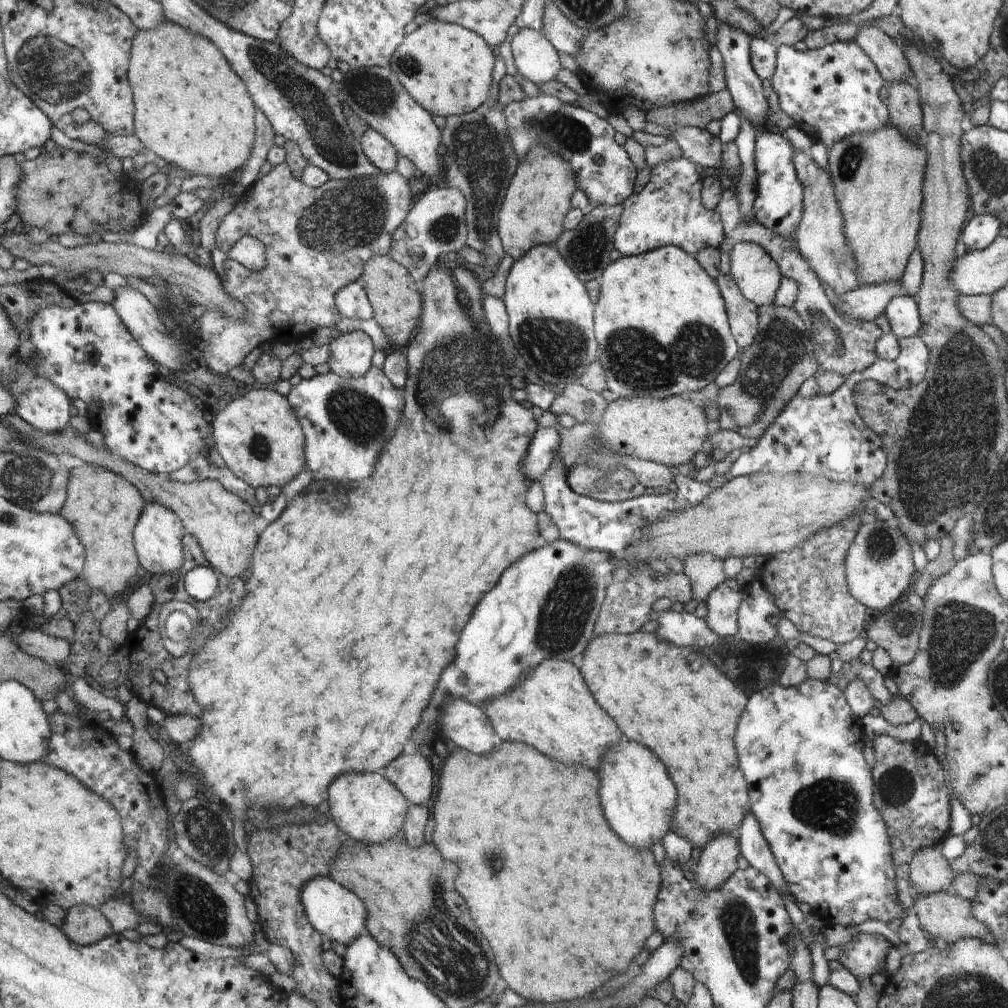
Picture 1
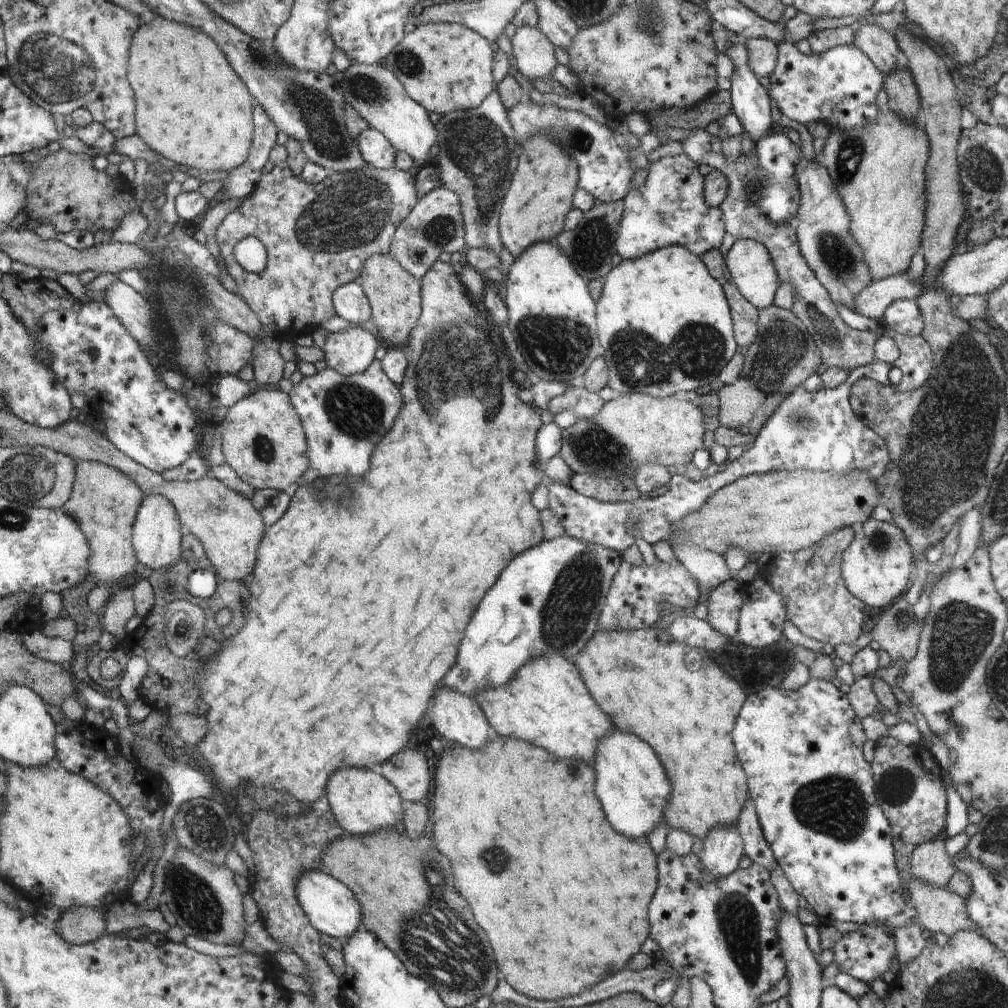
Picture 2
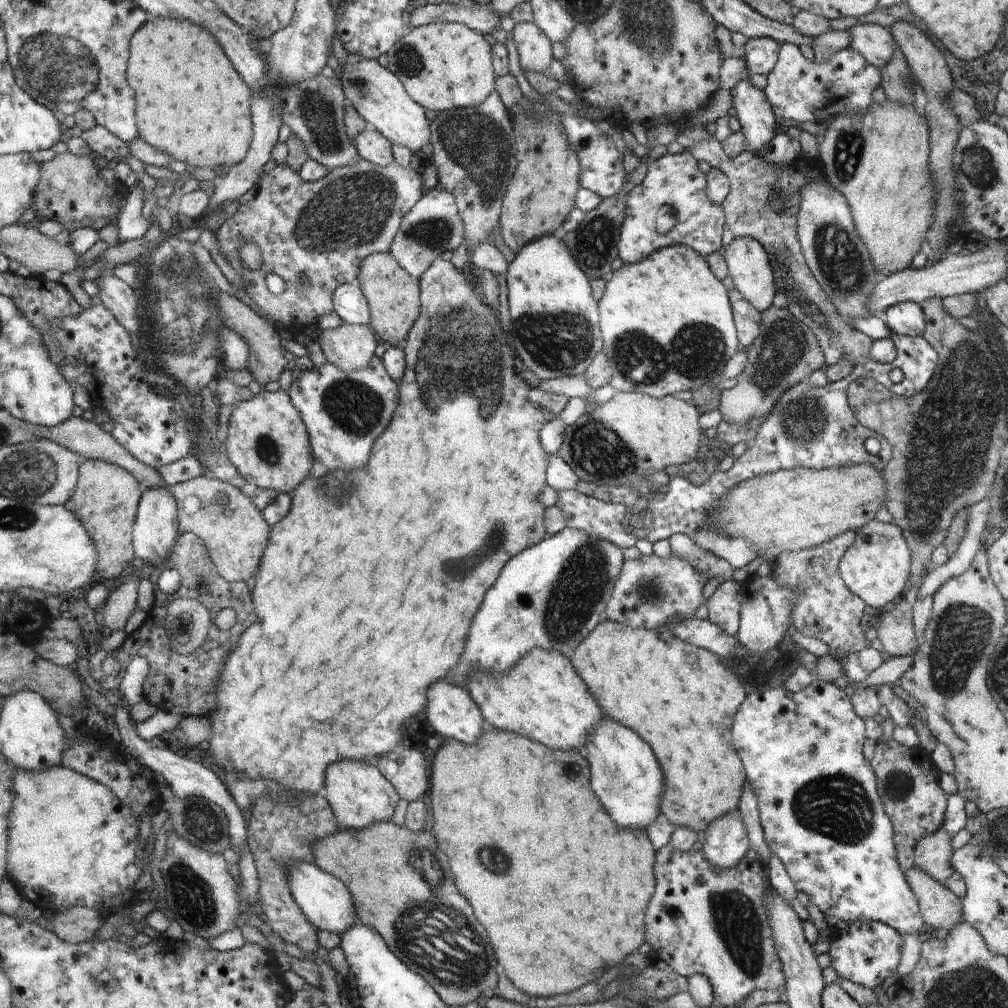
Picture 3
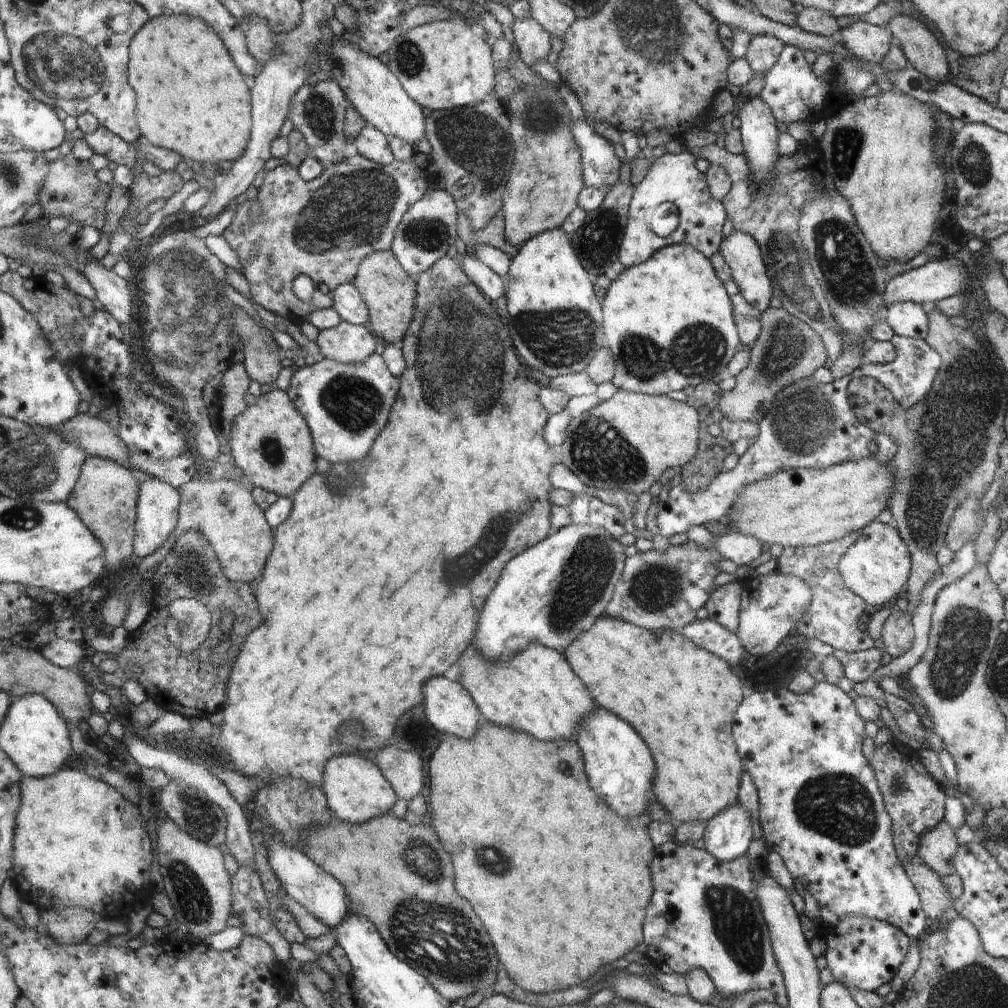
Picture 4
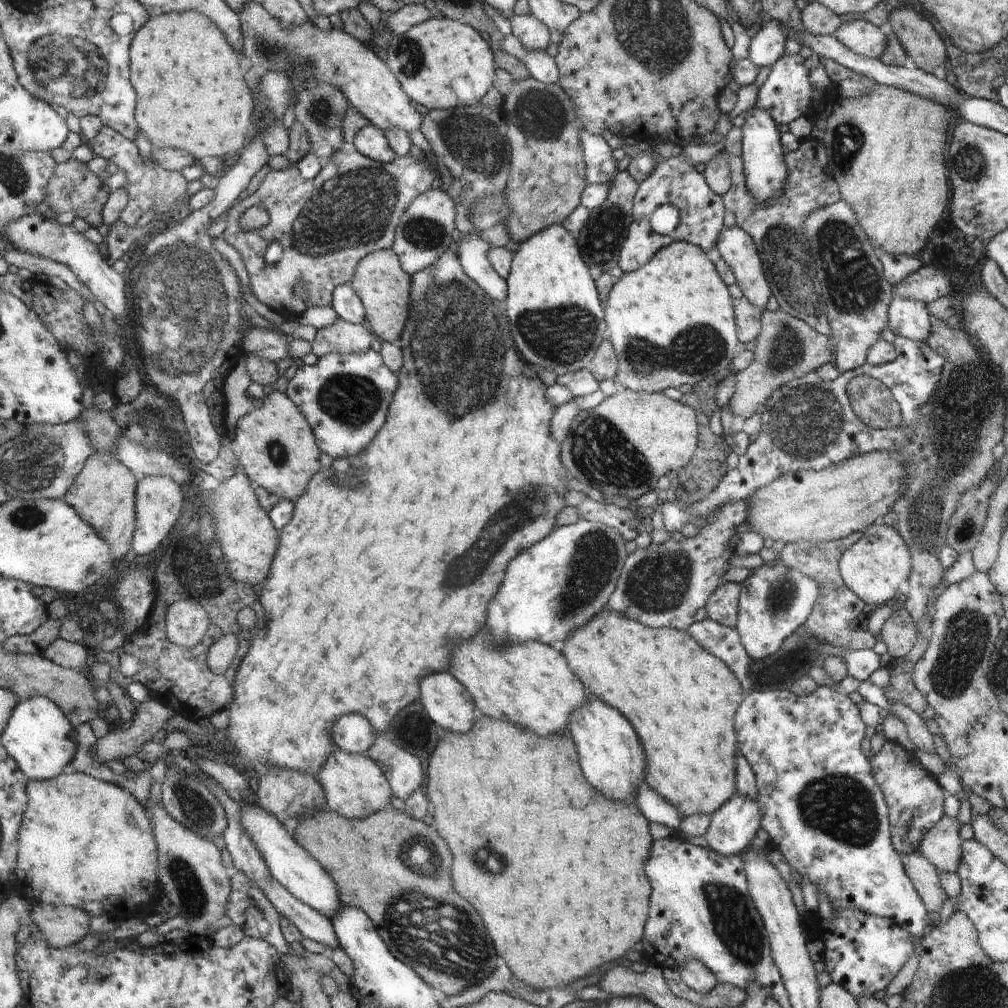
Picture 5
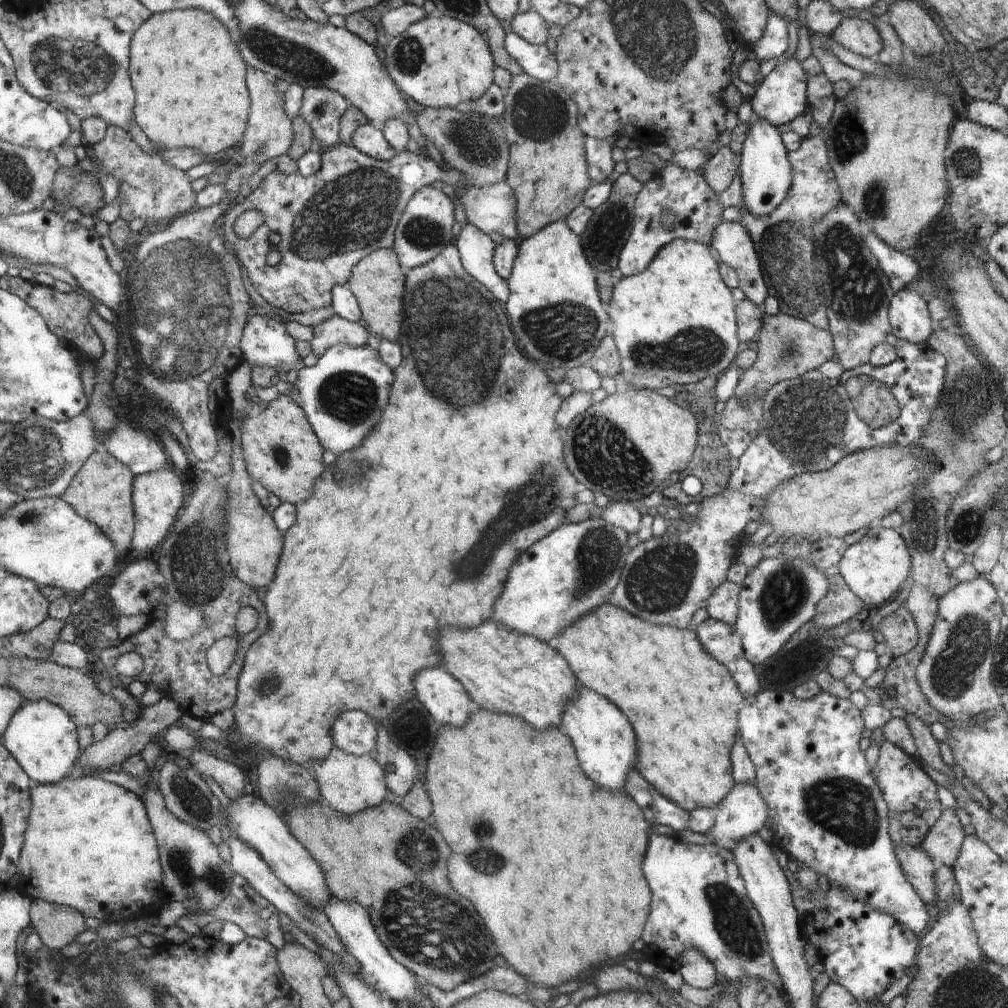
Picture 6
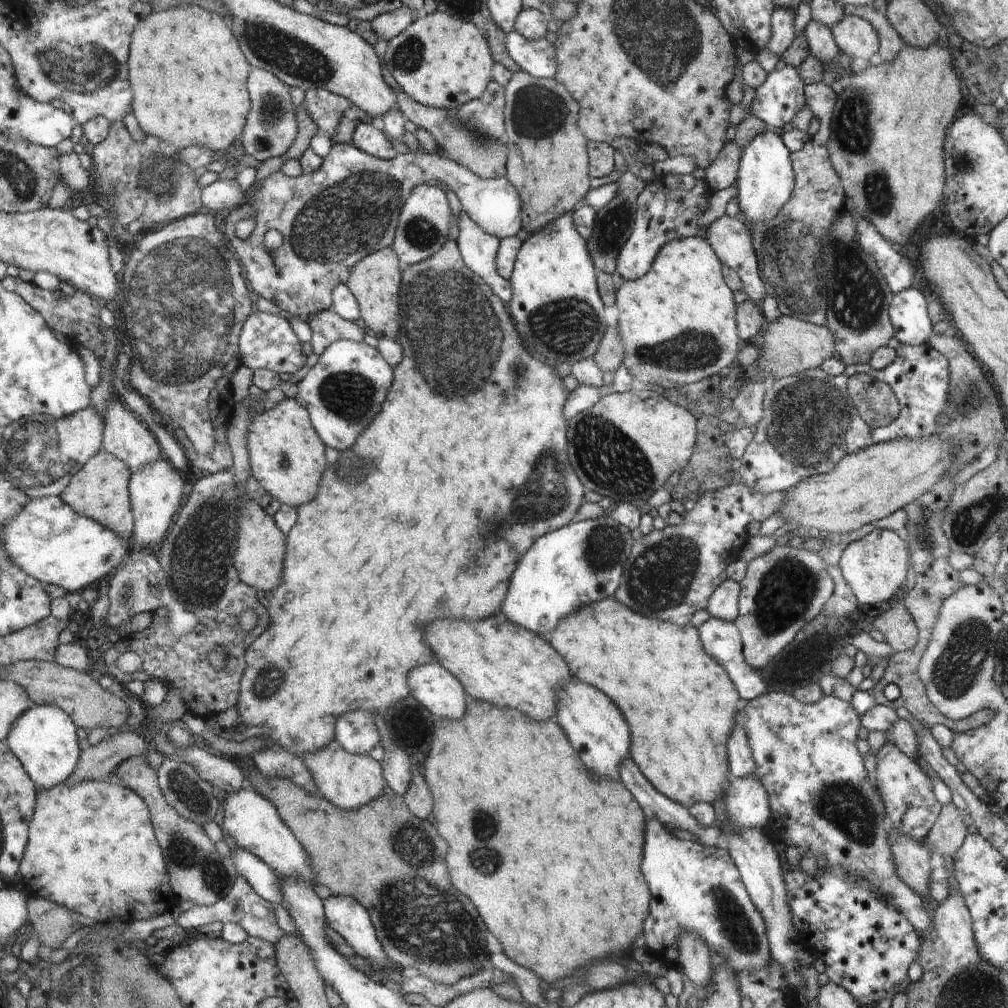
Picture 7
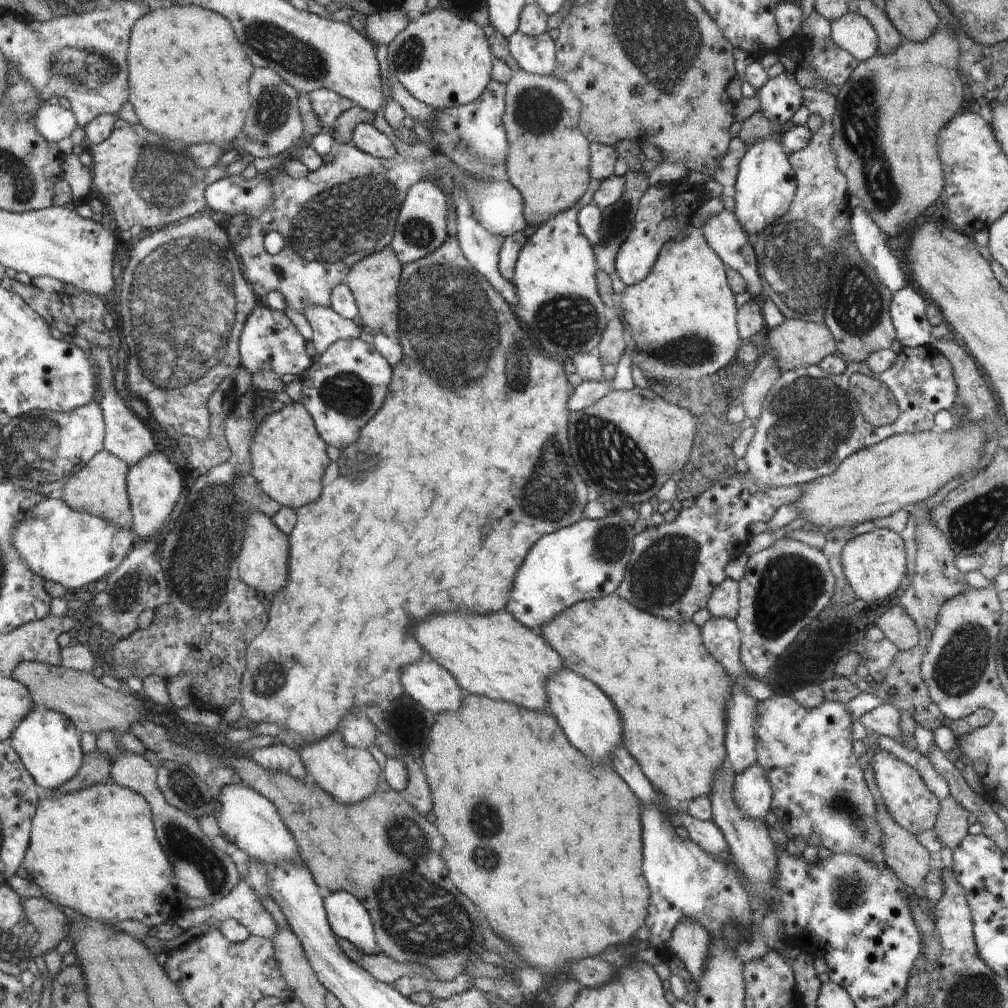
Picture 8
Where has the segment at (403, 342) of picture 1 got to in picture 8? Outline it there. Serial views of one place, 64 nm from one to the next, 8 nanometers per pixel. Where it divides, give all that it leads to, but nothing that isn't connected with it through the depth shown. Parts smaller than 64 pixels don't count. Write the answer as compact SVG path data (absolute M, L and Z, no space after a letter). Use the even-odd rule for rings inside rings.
M388 246L380 252L361 258L352 266L346 284L356 297L358 312L362 322L374 333L382 333L388 336L394 335L399 325L400 307L398 284L403 265L397 253Z

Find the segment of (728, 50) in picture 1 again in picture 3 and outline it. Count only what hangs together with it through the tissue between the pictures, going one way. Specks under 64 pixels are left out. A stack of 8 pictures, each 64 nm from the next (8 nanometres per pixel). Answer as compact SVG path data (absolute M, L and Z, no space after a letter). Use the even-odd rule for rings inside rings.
M750 75L731 90L733 96L733 114L738 119L749 150L758 153L773 140L776 123L772 106L766 92L756 88Z

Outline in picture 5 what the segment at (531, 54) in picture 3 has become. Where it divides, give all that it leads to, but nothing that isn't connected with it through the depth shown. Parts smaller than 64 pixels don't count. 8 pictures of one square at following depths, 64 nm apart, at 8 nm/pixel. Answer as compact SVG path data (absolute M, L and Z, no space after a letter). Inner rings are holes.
M532 14L513 15L512 33L526 50L546 50L550 42L549 28Z

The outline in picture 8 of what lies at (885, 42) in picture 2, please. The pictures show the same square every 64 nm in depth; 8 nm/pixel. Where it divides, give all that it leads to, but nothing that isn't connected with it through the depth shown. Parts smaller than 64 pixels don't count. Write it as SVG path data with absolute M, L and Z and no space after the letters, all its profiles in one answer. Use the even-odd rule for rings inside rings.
M847 12L831 23L831 36L835 44L857 57L858 62L870 59L880 51L877 30L865 17Z

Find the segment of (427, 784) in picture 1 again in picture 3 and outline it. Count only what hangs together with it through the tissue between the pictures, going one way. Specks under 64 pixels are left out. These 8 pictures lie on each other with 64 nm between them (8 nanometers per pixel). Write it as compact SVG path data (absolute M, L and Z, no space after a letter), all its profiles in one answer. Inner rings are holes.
M399 746L373 763L408 803L418 801L428 790L427 761L417 749Z

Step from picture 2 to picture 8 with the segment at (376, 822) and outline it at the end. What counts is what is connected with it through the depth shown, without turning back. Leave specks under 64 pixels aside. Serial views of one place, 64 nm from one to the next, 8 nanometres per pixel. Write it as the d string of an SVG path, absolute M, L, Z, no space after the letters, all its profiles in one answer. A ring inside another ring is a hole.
M338 730L316 742L298 745L296 749L308 769L309 780L318 788L322 788L326 794L330 794L334 800L338 800L340 804L348 806L366 800L374 792L380 780L382 768L372 758L372 754L366 748L350 748L350 744L342 740L342 734Z

